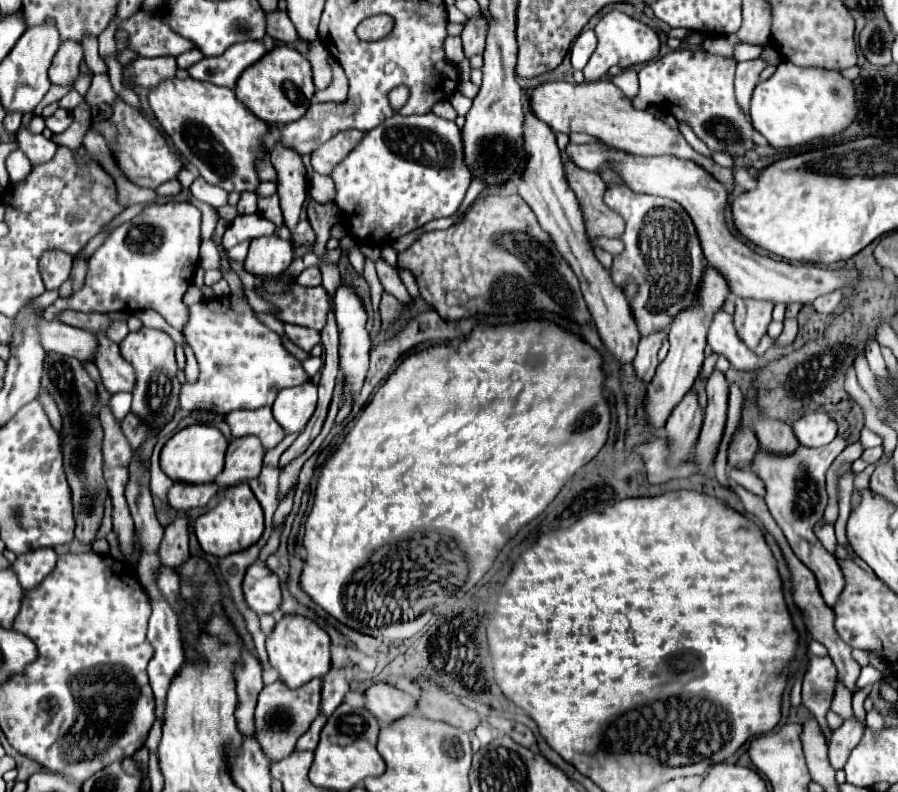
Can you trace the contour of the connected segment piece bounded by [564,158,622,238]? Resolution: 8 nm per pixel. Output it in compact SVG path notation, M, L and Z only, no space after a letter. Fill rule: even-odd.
M570 158L564 162L564 174L570 190L580 202L588 238L618 238L618 234L622 234L622 218L618 218L618 214L614 214L602 200L606 182L598 174L578 168Z

